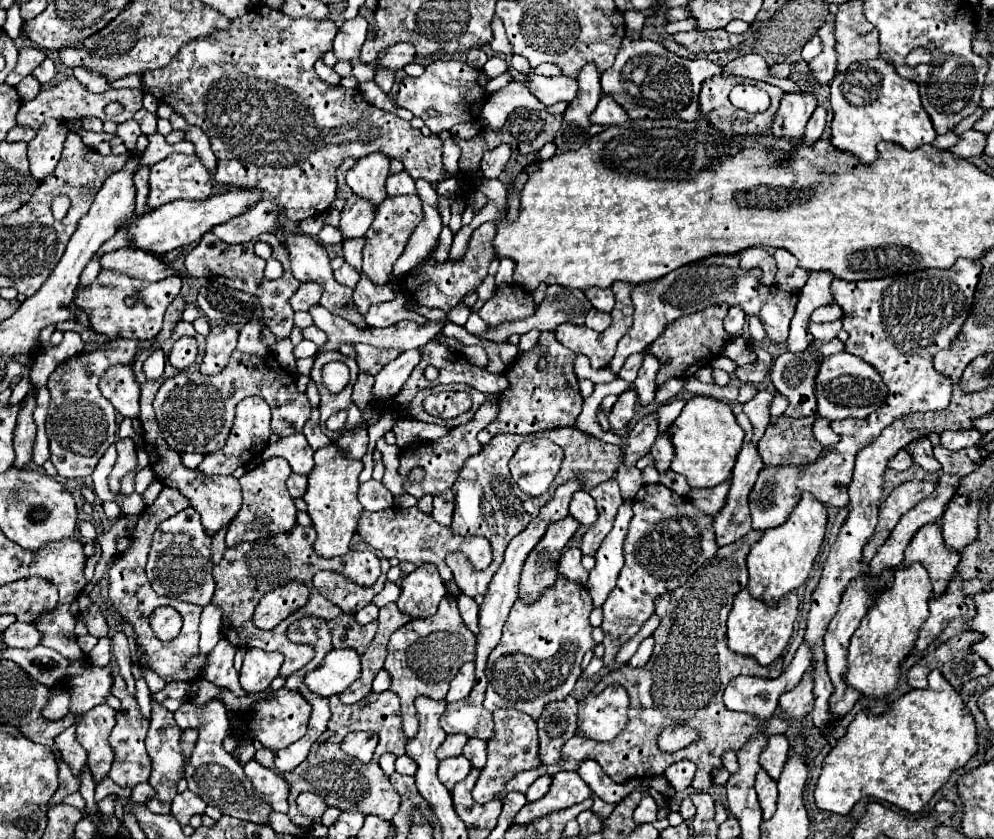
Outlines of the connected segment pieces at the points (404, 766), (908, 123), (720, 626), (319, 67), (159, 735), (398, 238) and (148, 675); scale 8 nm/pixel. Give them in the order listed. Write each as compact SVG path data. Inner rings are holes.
M402 755L402 757L396 759L396 771L398 771L398 773L402 773L402 775L414 775L416 769L418 769L416 761L410 759L408 755Z
M882 57L850 65L848 71L832 79L830 89L830 103L834 111L830 141L836 149L852 153L864 165L870 165L878 159L876 145L880 141L892 141L904 149L916 149L936 139L932 121L920 103L918 85L902 79Z
M752 529L740 541L734 541L734 543L730 543L726 547L720 547L716 551L716 555L712 559L704 561L704 565L684 585L676 587L672 593L664 593L664 595L656 597L656 611L654 613L660 617L660 625L658 625L658 629L652 635L654 641L656 641L656 645L654 645L654 651L652 651L652 657L650 657L648 665L644 665L640 669L630 669L630 665L622 665L616 671L604 675L602 681L596 685L596 689L600 691L606 685L618 683L618 685L622 685L628 691L630 707L628 707L628 723L626 723L624 731L616 739L612 739L608 743L600 743L600 741L592 741L592 739L584 739L584 737L572 737L572 739L568 739L568 743L564 743L564 761L560 765L540 765L536 769L518 773L514 779L510 779L506 783L504 793L500 793L496 799L504 799L508 791L522 791L522 793L526 793L528 787L532 785L532 781L536 781L536 777L542 777L544 773L548 773L552 777L558 771L576 769L576 765L580 761L584 761L584 759L598 761L600 767L608 773L608 777L614 783L624 783L624 781L634 779L634 777L656 777L656 775L664 775L664 771L672 763L676 763L680 759L690 759L698 767L696 777L692 781L692 787L696 791L708 791L712 787L712 771L722 765L724 751L726 749L738 751L748 741L748 737L752 737L756 733L756 727L758 727L756 725L758 721L752 715L748 715L748 713L736 713L736 711L726 709L726 705L722 703L722 693L724 693L726 685L734 677L738 677L738 675L760 675L764 679L776 679L782 673L782 657L778 657L776 661L772 661L772 665L762 667L762 665L756 663L754 657L744 657L744 655L732 653L728 649L728 645L726 645L726 619L728 619L728 613L732 609L732 599L748 583L746 555L750 551L750 547L762 537L762 533L764 531L754 531ZM674 723L694 727L696 731L700 731L702 739L698 743L692 743L686 749L676 751L676 753L664 753L664 751L660 751L658 745L656 745L656 737L658 737L658 733L664 727L672 727Z
M322 59L316 61L316 73L318 73L318 77L320 77L322 81L326 81L326 83L330 83L330 85L338 85L338 83L340 83L340 75L336 75L336 71L334 71L332 67L328 67Z
M152 697L150 729L146 735L146 751L152 759L152 773L150 773L148 783L156 789L156 799L160 799L162 803L172 803L172 799L176 797L176 785L182 777L184 757L182 757L182 749L180 749L180 733L182 733L182 729L176 725L174 715L164 705L154 701L154 697Z
M418 195L386 197L384 203L378 207L372 225L370 225L368 233L364 235L366 243L364 243L364 267L362 267L362 271L368 275L368 279L374 285L388 283L388 279L392 275L392 265L404 251L410 235L414 233L416 225L422 221L422 217L424 217L424 213L422 213L422 203L420 203Z
M142 669L142 675L144 675L144 681L148 683L152 693L158 693L158 691L162 691L166 687L166 681L162 677L158 677L152 669Z

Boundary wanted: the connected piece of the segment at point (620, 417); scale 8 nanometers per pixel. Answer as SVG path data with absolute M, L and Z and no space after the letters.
M628 389L622 395L618 395L618 401L614 409L610 411L610 425L612 429L624 429L630 419L634 417L634 405L636 405L636 391Z

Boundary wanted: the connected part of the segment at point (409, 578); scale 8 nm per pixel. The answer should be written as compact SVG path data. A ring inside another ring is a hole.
M428 563L412 571L402 579L402 593L398 599L398 609L414 619L430 617L436 613L440 599L446 595L446 587L440 579L436 565Z

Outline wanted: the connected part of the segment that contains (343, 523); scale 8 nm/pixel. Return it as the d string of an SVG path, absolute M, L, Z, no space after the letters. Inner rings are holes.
M336 443L326 445L314 453L314 469L308 473L308 491L304 493L304 501L308 505L308 515L312 517L318 539L314 543L314 551L322 557L338 557L348 553L348 543L354 535L356 521L360 519L362 505L356 497L358 493L358 475L364 469L362 461L348 461Z

